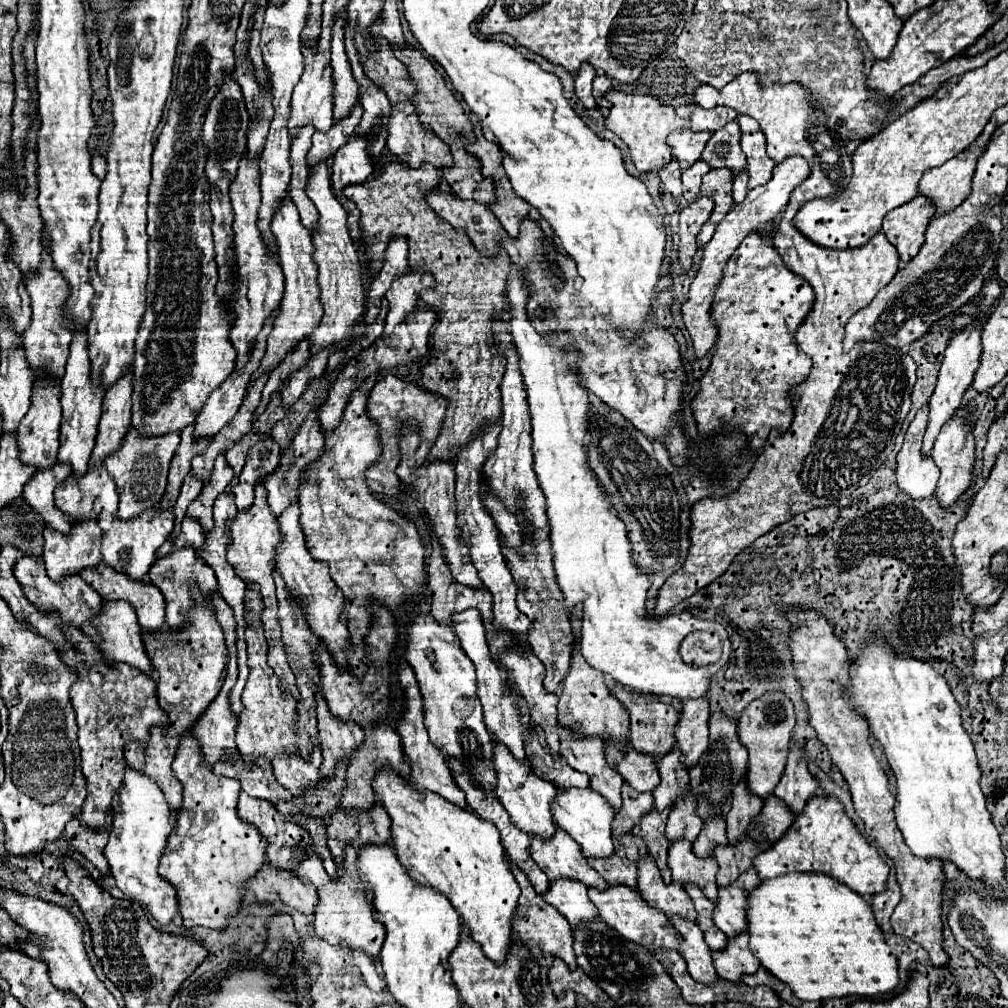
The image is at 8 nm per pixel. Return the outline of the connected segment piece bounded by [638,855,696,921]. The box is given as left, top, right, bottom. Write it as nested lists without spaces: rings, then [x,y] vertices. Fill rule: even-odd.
[[[650,855],[638,863],[638,891],[650,903],[650,907],[664,911],[668,917],[678,915],[682,919],[696,921],[696,911],[688,893],[682,889],[682,885],[664,885]]]

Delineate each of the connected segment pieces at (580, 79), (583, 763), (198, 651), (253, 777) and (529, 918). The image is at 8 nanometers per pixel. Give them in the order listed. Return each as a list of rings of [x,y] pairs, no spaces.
[[[582,65],[580,71],[576,73],[574,77],[574,83],[576,83],[576,95],[578,99],[588,107],[588,109],[594,109],[596,103],[592,99],[592,93],[590,93],[590,83],[594,79],[594,69],[590,65]]]
[[[568,733],[562,737],[560,753],[570,767],[588,773],[590,787],[598,791],[602,797],[606,797],[606,801],[616,811],[622,807],[620,791],[624,781],[618,775],[618,771],[614,771],[606,763],[604,741],[598,741],[598,737],[594,737],[594,741],[570,741],[570,733]]]
[[[200,605],[194,613],[190,613],[190,629],[186,629],[186,633],[158,633],[158,637],[144,637],[144,645],[154,669],[158,671],[160,707],[166,711],[168,723],[164,727],[154,727],[150,741],[144,745],[126,743],[126,763],[156,781],[166,797],[166,803],[170,805],[170,817],[174,819],[182,807],[182,783],[174,777],[170,765],[180,741],[216,699],[226,677],[228,649],[224,647],[224,633],[214,617],[214,611],[208,605]]]
[[[242,759],[236,763],[216,763],[212,767],[212,773],[230,777],[230,779],[238,779],[244,793],[248,793],[250,797],[266,799],[274,805],[278,801],[292,799],[290,793],[286,793],[286,789],[276,781],[272,765],[268,761],[262,761],[262,765],[258,765],[258,769],[246,769],[246,765],[242,765]]]
[[[510,865],[520,889],[522,889],[522,895],[520,895],[520,903],[518,903],[518,921],[514,921],[514,931],[516,935],[530,947],[530,945],[538,945],[544,953],[550,953],[552,957],[558,957],[562,959],[568,969],[576,969],[576,955],[574,955],[574,937],[572,937],[572,929],[566,921],[566,917],[562,917],[562,913],[558,913],[552,905],[548,905],[540,895],[534,893],[534,887],[530,885],[526,873],[522,873],[522,869],[518,869],[516,865]]]

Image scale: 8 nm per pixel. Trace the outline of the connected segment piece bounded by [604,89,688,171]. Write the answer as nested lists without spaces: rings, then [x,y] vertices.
[[[610,89],[604,97],[612,103],[610,115],[606,117],[606,127],[612,129],[630,147],[630,157],[636,169],[638,171],[664,169],[672,161],[670,149],[666,145],[666,137],[676,129],[684,129],[688,121],[680,119],[672,107],[666,107],[648,95],[628,95],[628,93]]]

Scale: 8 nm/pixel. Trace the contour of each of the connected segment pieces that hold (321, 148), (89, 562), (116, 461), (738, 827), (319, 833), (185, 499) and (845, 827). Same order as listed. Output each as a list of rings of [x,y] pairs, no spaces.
[[[356,103],[348,117],[334,121],[330,131],[326,131],[326,133],[316,131],[312,137],[312,149],[308,151],[308,159],[312,159],[312,161],[330,159],[338,151],[338,147],[342,147],[346,143],[346,137],[354,133],[356,125],[360,123],[360,117],[362,117],[362,106]]]
[[[82,521],[82,525],[72,525],[70,537],[62,537],[62,533],[50,533],[50,529],[46,529],[44,539],[46,573],[56,583],[102,563],[102,531],[98,521]]]
[[[130,429],[130,433],[126,433],[126,445],[104,461],[104,467],[116,481],[116,489],[120,495],[120,509],[118,509],[120,519],[138,517],[142,511],[152,509],[160,503],[166,491],[168,467],[174,453],[178,451],[178,445],[180,445],[180,433],[168,433],[166,437],[138,437],[138,433]]]
[[[740,781],[738,789],[734,789],[732,809],[726,817],[730,845],[736,845],[746,835],[746,829],[748,829],[752,817],[756,817],[762,811],[762,807],[764,807],[764,801],[760,797],[754,797],[754,793],[748,791],[746,783]]]
[[[294,817],[296,823],[300,823],[312,837],[312,849],[314,853],[324,861],[324,867],[326,867],[326,873],[330,875],[332,881],[338,881],[338,869],[336,869],[336,863],[332,859],[332,853],[326,845],[326,827],[324,827],[324,821],[314,821],[310,817]]]
[[[190,473],[190,475],[186,475],[186,481],[184,481],[182,491],[180,491],[180,497],[178,497],[176,505],[174,505],[176,525],[180,525],[180,521],[182,521],[182,519],[184,519],[184,515],[186,515],[188,505],[190,505],[190,503],[200,495],[200,491],[202,491],[202,481],[194,479],[194,477],[192,477],[192,473]]]
[[[826,795],[810,797],[804,811],[796,815],[786,835],[766,853],[760,853],[754,859],[754,867],[760,879],[774,879],[786,873],[824,873],[848,885],[862,897],[882,893],[890,873],[890,867],[878,855],[876,847],[870,845],[846,817],[844,807],[834,797]]]

